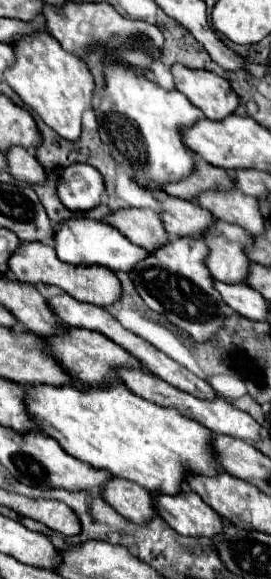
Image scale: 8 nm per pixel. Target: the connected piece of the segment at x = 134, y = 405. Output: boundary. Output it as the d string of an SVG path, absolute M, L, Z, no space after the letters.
M29 385L27 387L27 405L29 405L29 415L35 419L35 425L39 425L43 429L45 435L53 437L59 441L59 445L63 449L67 449L69 455L73 455L75 459L95 467L95 469L105 469L109 471L111 475L115 477L123 477L127 481L135 481L137 485L141 485L143 489L151 491L151 493L157 493L157 495L177 495L181 491L187 489L187 483L185 483L185 477L191 473L191 475L205 475L205 477L217 477L221 471L223 471L223 465L215 459L215 433L211 433L211 429L199 425L197 421L191 421L187 417L183 417L181 413L177 413L175 409L167 409L167 407L159 407L151 401L143 401L143 397L131 393L125 385L109 385L109 387L89 387L85 393L73 385L63 385L63 387L51 387L51 385Z

